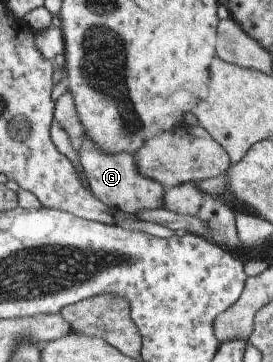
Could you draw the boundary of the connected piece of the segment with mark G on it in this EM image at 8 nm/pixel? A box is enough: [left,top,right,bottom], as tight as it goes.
[79,138,165,215]

